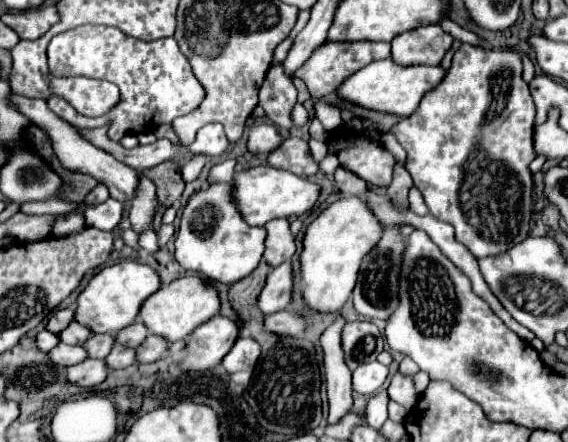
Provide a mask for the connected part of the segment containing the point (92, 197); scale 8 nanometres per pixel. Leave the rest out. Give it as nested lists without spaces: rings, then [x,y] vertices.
[[[98,185],[98,187],[94,187],[88,195],[86,195],[86,203],[104,203],[106,199],[110,197],[110,193],[108,193],[108,189],[106,189],[106,185]]]

